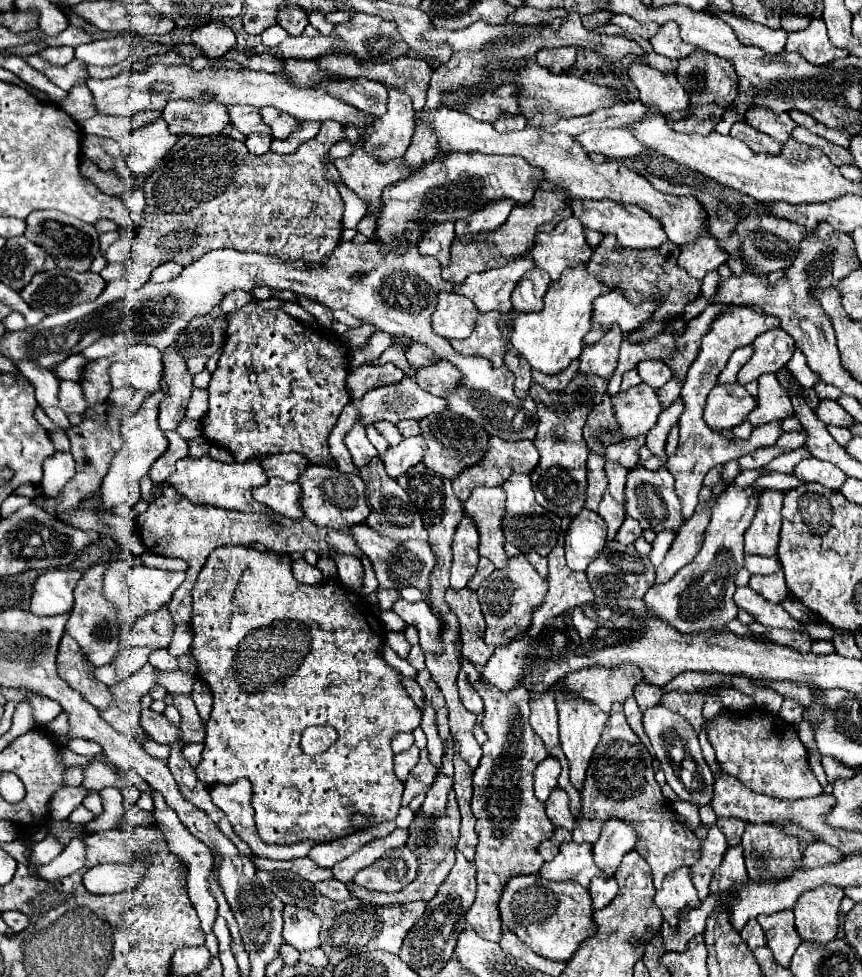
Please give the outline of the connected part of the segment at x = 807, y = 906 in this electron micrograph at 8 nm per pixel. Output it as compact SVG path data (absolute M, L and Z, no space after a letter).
M822 886L804 892L794 904L796 930L806 942L830 942L838 932L838 908L844 892L838 886Z

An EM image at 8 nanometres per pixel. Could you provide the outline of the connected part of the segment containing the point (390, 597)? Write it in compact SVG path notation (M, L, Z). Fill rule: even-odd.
M378 590L378 602L380 602L382 610L392 610L394 600L398 600L398 598L400 598L398 590Z

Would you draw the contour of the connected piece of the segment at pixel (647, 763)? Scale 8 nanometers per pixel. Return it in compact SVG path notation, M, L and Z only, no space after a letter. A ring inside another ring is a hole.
M614 704L610 710L610 718L602 730L602 740L598 742L586 770L582 786L582 818L574 828L574 842L594 844L602 832L602 824L612 818L626 820L626 824L634 828L638 836L634 850L650 864L656 888L662 888L666 874L680 866L692 866L694 860L698 860L700 840L690 828L676 820L674 812L670 812L670 802L662 796L654 778L652 756L628 726L622 704Z

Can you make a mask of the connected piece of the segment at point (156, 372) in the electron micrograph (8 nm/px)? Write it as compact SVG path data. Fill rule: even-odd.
M134 344L132 356L134 356L134 390L146 392L160 390L162 352L146 344Z

